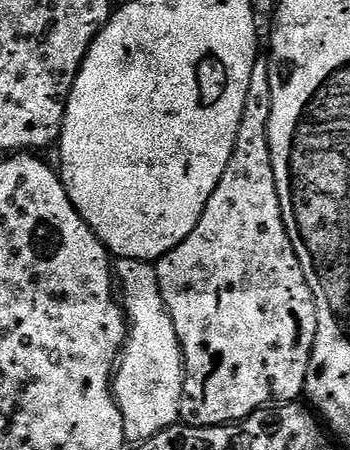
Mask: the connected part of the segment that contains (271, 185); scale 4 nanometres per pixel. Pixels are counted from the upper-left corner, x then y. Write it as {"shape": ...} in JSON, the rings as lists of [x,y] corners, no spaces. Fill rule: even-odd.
{"shape":[[[261,57],[251,69],[251,85],[247,85],[247,105],[243,105],[243,121],[239,121],[239,133],[235,141],[235,149],[231,153],[231,161],[227,161],[227,169],[219,181],[219,185],[215,185],[215,193],[211,193],[211,201],[207,201],[207,209],[203,209],[203,217],[199,217],[199,225],[195,225],[195,229],[182,243],[168,251],[155,263],[159,277],[159,289],[163,293],[165,308],[175,325],[175,333],[181,342],[181,358],[185,360],[180,422],[186,427],[224,427],[226,423],[239,423],[247,416],[260,411],[262,407],[300,400],[305,389],[307,365],[313,352],[315,333],[317,332],[317,306],[315,297],[307,285],[307,277],[299,265],[299,257],[291,245],[291,237],[283,225],[283,213],[275,185],[275,169],[271,161],[271,141],[269,140],[269,122],[271,121],[269,66],[270,60]]]}

